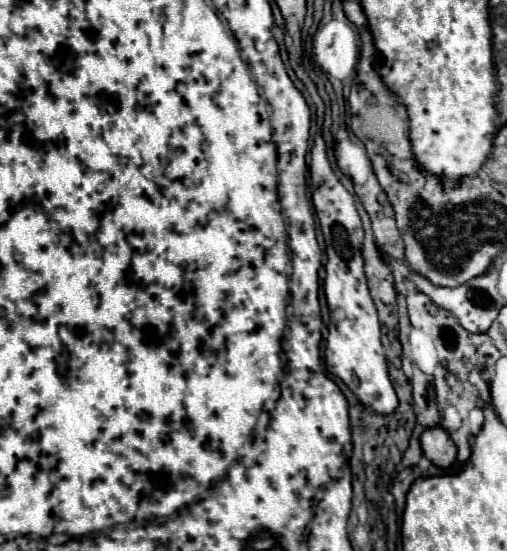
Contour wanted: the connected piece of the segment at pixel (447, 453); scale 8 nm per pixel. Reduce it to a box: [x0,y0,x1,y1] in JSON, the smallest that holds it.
[421,425,457,467]

